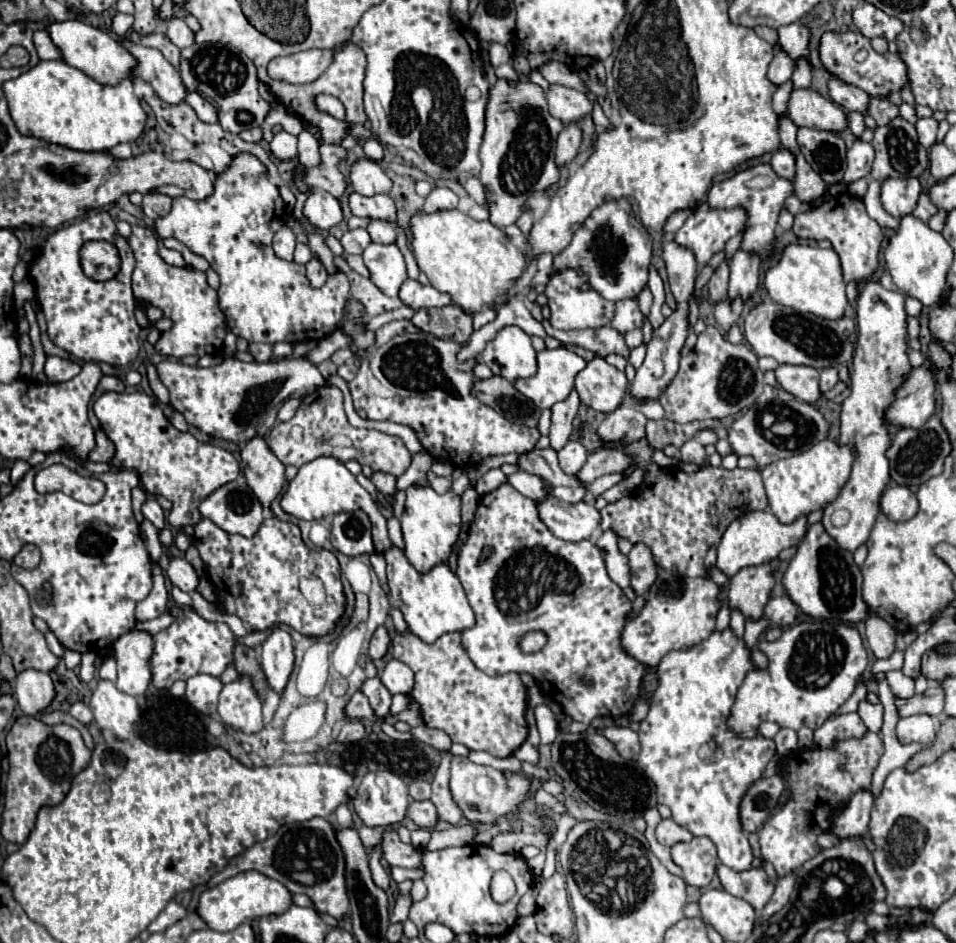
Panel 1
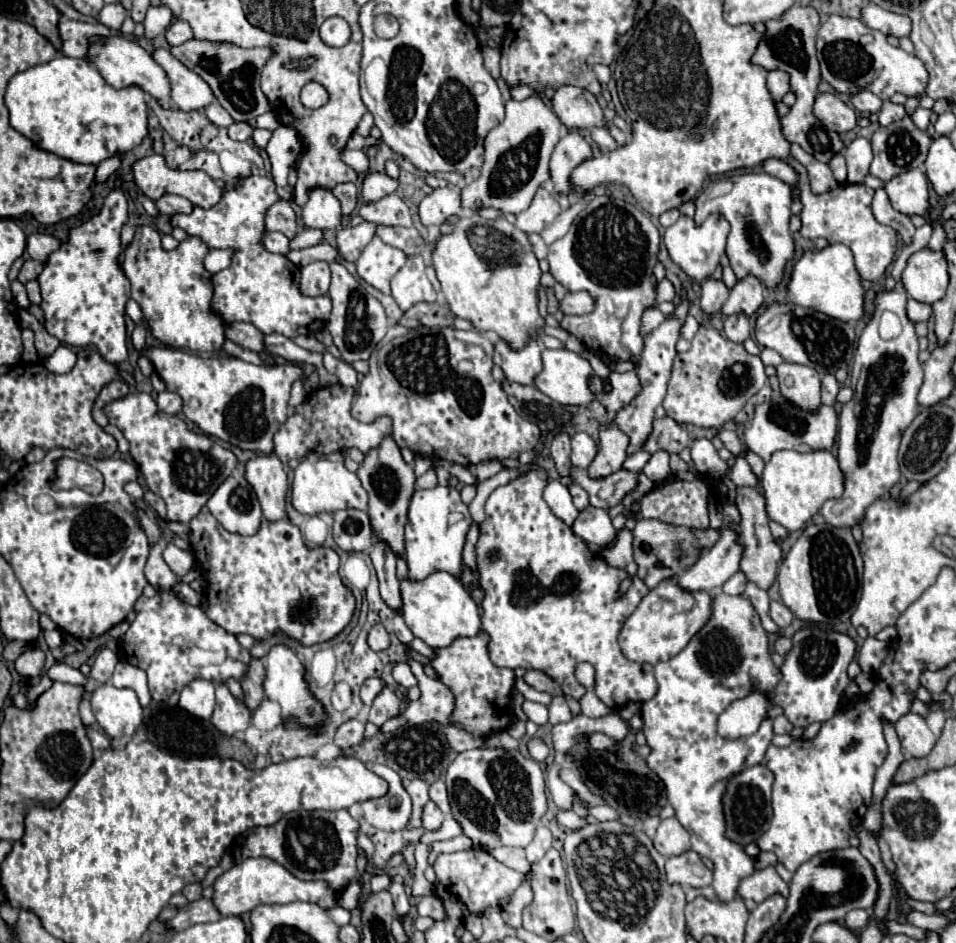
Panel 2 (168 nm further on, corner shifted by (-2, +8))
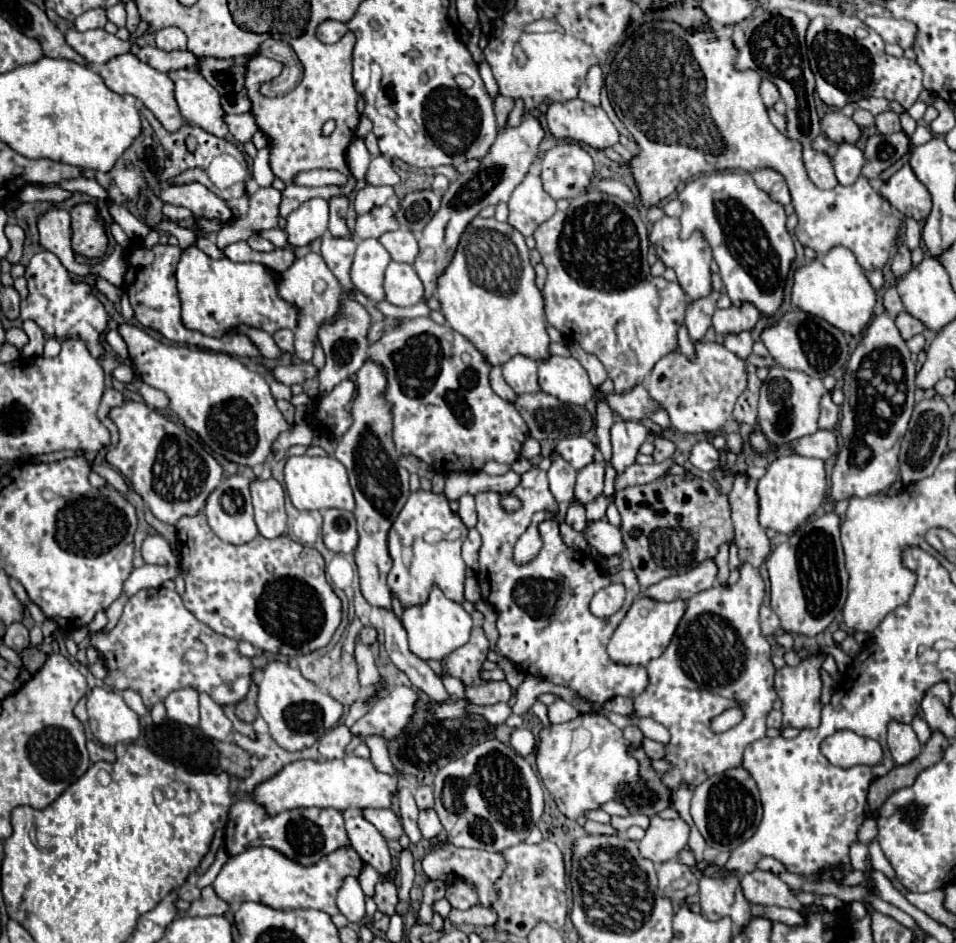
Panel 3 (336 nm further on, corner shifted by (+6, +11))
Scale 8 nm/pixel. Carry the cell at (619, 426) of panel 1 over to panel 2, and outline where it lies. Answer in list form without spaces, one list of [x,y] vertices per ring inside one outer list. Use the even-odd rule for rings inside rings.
[[[606,424],[600,428],[600,446],[598,454],[588,468],[590,478],[604,478],[610,476],[618,470],[622,470],[622,464],[626,460],[626,446],[628,446],[628,436],[616,426]]]

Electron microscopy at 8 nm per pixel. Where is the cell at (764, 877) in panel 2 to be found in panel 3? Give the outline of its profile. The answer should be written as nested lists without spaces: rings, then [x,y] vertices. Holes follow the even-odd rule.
[[[754,869],[752,873],[746,873],[740,879],[740,885],[750,905],[778,905],[778,907],[790,907],[810,915],[808,907],[798,903],[790,887],[770,871]]]

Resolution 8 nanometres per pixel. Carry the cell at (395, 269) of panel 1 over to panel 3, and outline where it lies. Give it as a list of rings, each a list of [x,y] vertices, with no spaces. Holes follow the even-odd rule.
[[[364,239],[354,255],[354,263],[350,269],[350,277],[354,287],[358,287],[366,297],[374,301],[384,299],[384,271],[392,257],[388,251],[380,245],[378,239]]]

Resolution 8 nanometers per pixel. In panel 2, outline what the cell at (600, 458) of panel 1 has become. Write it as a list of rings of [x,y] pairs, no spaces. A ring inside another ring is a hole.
[[[656,418],[654,420],[654,430],[650,438],[644,444],[644,450],[648,452],[658,452],[664,450],[668,454],[678,454],[688,446],[688,432],[676,424],[672,418]]]

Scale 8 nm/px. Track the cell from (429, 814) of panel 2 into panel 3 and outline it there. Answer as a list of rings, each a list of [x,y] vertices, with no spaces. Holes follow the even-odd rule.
[[[434,809],[420,811],[418,825],[420,825],[420,831],[422,831],[424,839],[432,839],[432,837],[436,837],[442,831],[442,823],[440,823],[440,819],[438,819]]]

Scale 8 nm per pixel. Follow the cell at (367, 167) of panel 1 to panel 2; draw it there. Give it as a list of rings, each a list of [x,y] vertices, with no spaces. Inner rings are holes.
[[[370,172],[368,178],[364,180],[364,188],[362,188],[362,198],[364,202],[378,202],[380,198],[396,192],[398,182],[392,180],[386,174],[378,174],[378,172]]]

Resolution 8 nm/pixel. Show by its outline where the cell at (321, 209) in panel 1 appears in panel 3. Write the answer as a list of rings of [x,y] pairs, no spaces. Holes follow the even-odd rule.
[[[320,197],[308,199],[308,203],[302,203],[286,219],[288,243],[292,247],[308,245],[316,237],[322,237],[326,229],[328,229],[328,201]]]

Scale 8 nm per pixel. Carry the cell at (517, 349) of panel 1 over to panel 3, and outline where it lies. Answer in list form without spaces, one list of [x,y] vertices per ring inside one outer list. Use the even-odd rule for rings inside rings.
[[[514,355],[510,361],[502,365],[504,381],[520,395],[538,391],[538,363],[524,355]]]

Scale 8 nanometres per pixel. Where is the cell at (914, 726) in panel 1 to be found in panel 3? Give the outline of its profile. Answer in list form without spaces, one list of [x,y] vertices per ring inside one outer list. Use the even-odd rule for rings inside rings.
[[[896,721],[888,723],[888,747],[898,765],[910,763],[922,751],[922,745],[914,729],[906,723],[896,723]]]

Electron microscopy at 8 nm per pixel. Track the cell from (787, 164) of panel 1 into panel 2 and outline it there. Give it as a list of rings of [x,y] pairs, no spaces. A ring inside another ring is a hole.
[[[776,158],[766,160],[762,168],[764,168],[764,172],[766,172],[766,174],[770,174],[770,176],[774,176],[774,178],[782,180],[782,182],[786,182],[788,186],[794,186],[794,184],[796,184],[796,180],[798,180],[798,174],[794,172],[794,168],[792,168],[792,166],[788,166],[788,164],[786,164],[786,162],[782,162],[782,160],[776,160]]]

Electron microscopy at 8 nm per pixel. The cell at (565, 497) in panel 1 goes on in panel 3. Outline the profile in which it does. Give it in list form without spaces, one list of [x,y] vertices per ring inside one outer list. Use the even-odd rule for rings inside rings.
[[[572,499],[570,505],[568,505],[566,523],[572,525],[576,531],[584,529],[584,525],[586,525],[586,511],[584,511],[584,505],[578,499]]]

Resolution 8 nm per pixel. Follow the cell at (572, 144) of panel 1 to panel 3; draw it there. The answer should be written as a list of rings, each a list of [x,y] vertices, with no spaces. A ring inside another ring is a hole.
[[[576,141],[558,143],[542,157],[542,185],[554,199],[572,199],[584,193],[592,173],[592,157]]]

